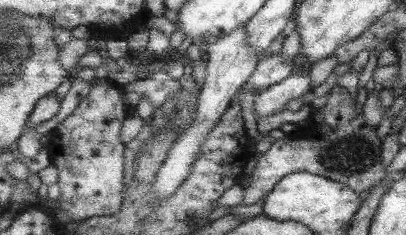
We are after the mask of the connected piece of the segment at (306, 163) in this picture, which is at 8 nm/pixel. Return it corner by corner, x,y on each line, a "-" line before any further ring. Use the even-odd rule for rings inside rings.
333,85
327,93
321,121
314,123
310,117
317,110
310,112
303,123
275,140
266,152
254,152
254,169
250,172
251,181
244,189
241,205
250,205
261,196
267,195
285,175
293,172
308,172
329,180
344,184
353,192
361,193
378,184
385,175
381,154
382,140
375,133
376,128
365,123
362,113
355,111
355,101
345,87

